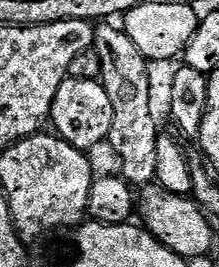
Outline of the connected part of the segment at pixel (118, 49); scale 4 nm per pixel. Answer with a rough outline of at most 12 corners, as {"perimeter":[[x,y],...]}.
{"perimeter":[[100,23],[93,49],[113,107],[107,141],[135,188],[156,174],[148,63]]}

